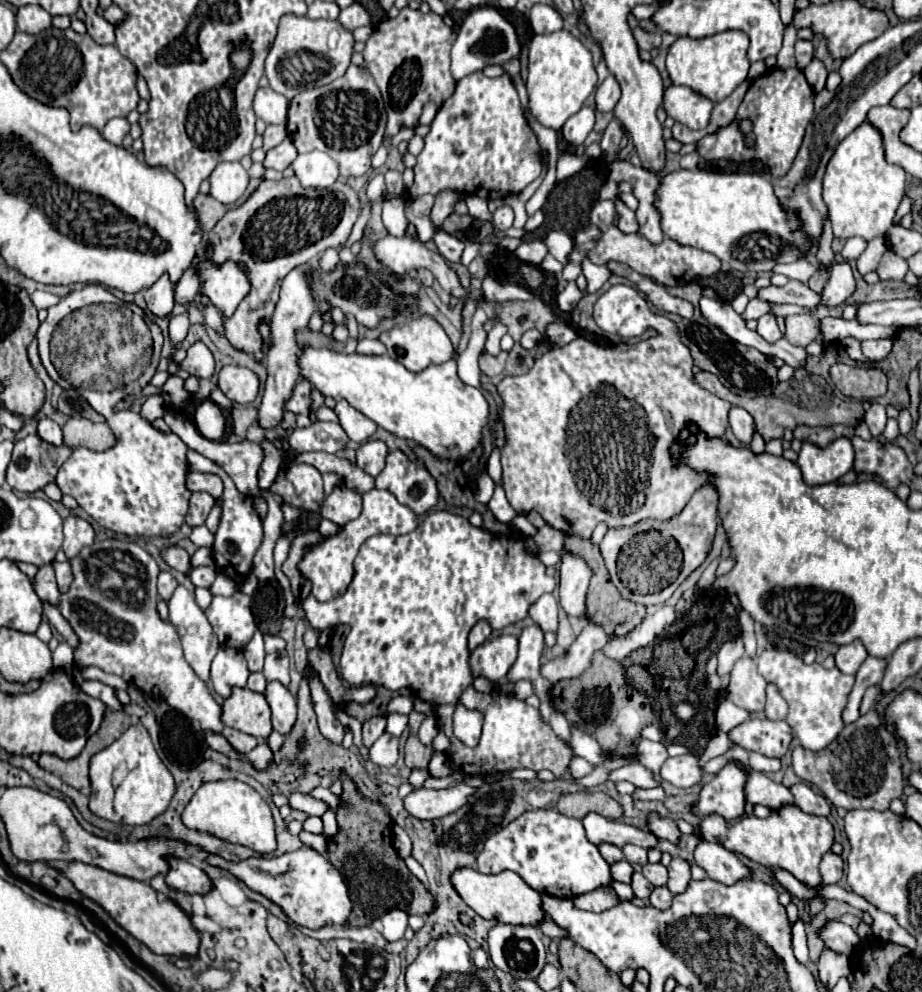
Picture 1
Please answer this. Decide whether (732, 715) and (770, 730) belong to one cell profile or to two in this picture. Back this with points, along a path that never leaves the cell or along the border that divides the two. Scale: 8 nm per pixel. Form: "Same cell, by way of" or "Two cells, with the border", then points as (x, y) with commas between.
Two cells, with the border (728, 733), (730, 733), (730, 731), (732, 731), (734, 727), (741, 725), (742, 723), (744, 723), (744, 721), (751, 719), (753, 716)

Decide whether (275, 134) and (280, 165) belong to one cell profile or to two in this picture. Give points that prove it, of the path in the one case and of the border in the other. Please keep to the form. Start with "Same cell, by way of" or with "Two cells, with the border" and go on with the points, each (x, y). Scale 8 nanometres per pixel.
Two cells, with the border (266, 152), (280, 145), (280, 143), (282, 143), (282, 141), (284, 141), (284, 139), (286, 139), (286, 137), (289, 136)

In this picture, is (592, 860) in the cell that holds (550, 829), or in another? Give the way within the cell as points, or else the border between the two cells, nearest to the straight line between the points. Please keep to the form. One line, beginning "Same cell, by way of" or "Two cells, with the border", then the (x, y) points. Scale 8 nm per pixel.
Same cell, by way of (561, 854)

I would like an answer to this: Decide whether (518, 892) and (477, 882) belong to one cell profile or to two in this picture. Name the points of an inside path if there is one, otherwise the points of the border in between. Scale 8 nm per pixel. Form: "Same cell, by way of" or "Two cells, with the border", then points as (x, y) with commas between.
Same cell, by way of (498, 892)

